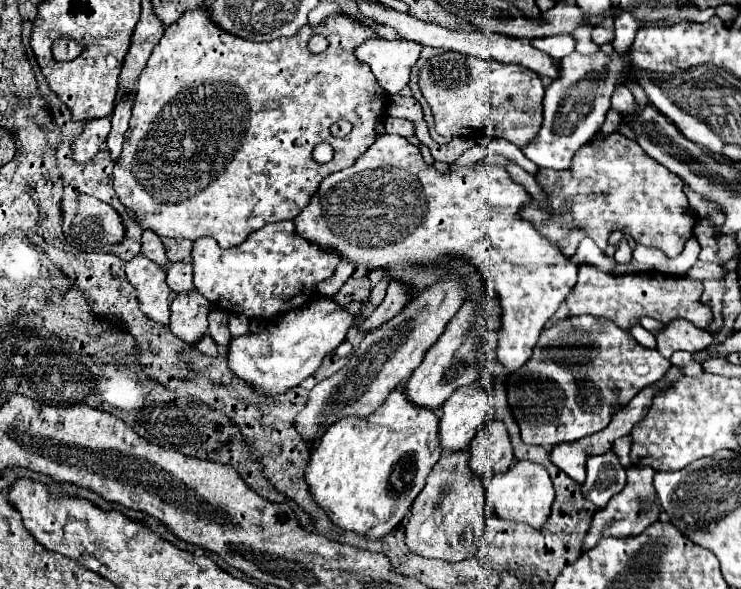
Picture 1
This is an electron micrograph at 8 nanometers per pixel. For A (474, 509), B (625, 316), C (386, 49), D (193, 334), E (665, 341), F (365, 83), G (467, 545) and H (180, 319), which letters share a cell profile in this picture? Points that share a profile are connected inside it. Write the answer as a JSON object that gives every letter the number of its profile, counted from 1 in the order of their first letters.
{"A":1,"B":2,"C":3,"D":4,"E":5,"F":6,"G":1,"H":4}

